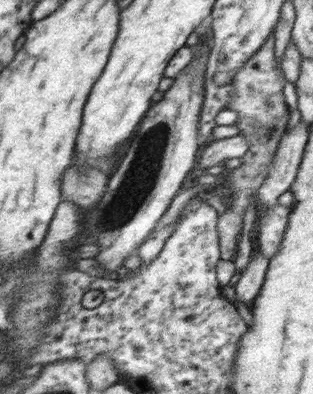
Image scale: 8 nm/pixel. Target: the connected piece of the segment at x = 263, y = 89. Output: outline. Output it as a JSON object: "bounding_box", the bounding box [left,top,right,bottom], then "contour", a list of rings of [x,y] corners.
{"bounding_box":[217,35,287,261],"contour":[[[269,35],[261,49],[243,65],[242,69],[232,75],[230,83],[230,86],[234,87],[234,97],[230,99],[226,108],[237,113],[234,125],[238,134],[246,139],[249,148],[247,153],[239,157],[241,165],[227,175],[224,184],[231,194],[231,205],[227,214],[223,214],[223,218],[218,220],[217,230],[220,232],[222,258],[229,261],[232,261],[236,254],[237,233],[242,229],[245,208],[255,200],[259,187],[265,182],[267,171],[278,149],[279,137],[286,133],[287,107],[281,95],[284,77],[281,77],[281,73],[275,67],[273,42],[272,35]]]}

